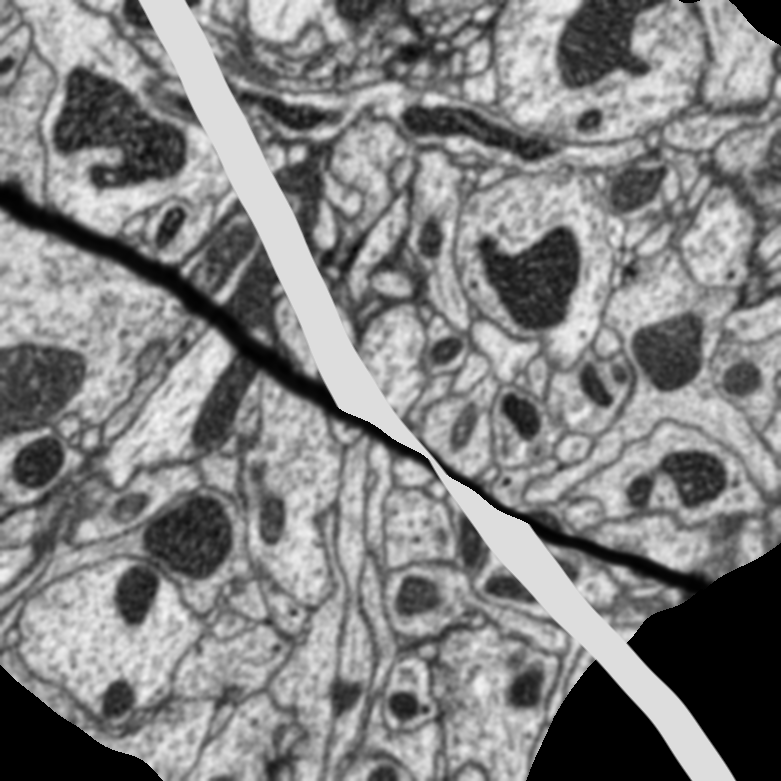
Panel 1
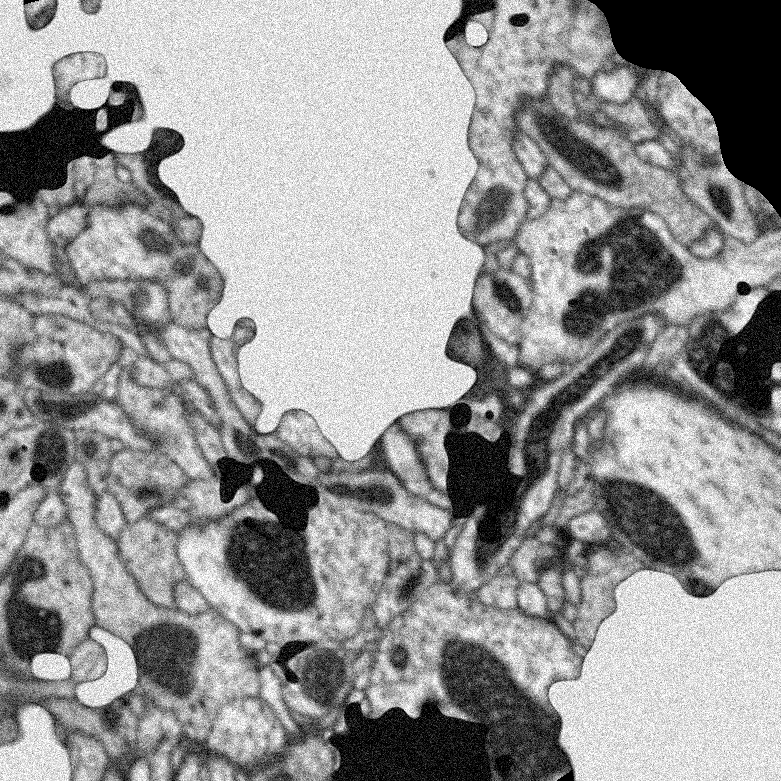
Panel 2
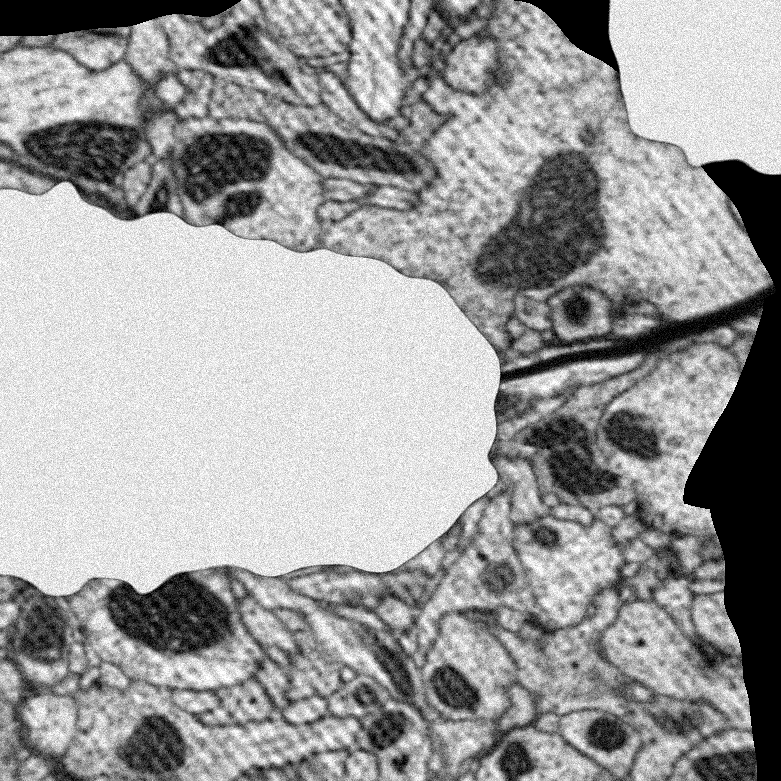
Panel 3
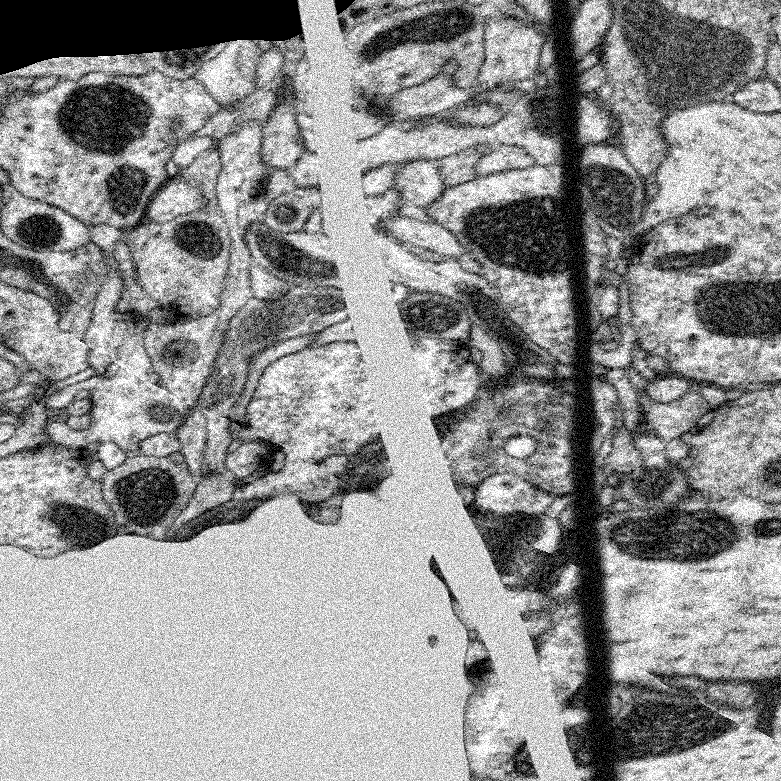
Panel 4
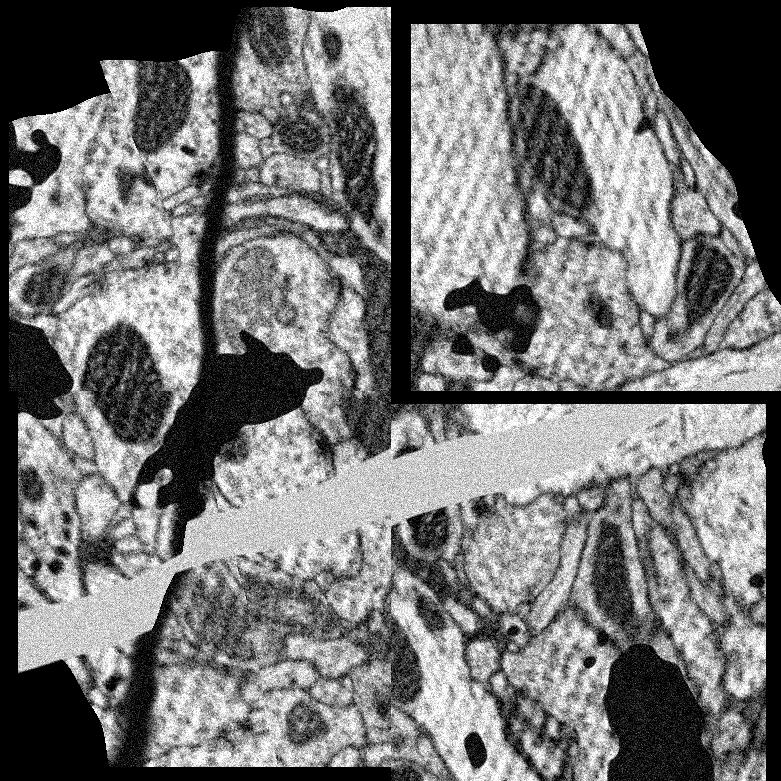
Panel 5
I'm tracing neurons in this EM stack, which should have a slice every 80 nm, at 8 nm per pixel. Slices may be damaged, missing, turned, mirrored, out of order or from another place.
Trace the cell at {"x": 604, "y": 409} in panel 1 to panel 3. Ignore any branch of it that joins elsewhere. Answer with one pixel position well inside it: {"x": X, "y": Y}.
{"x": 250, "y": 702}

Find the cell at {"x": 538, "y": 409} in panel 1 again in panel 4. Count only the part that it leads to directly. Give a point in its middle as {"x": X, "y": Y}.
{"x": 376, "y": 210}

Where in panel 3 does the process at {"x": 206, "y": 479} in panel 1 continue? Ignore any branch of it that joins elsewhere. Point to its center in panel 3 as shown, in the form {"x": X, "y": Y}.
{"x": 519, "y": 476}

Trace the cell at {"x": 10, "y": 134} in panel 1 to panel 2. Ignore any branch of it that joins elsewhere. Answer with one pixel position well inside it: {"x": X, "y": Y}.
{"x": 601, "y": 162}

